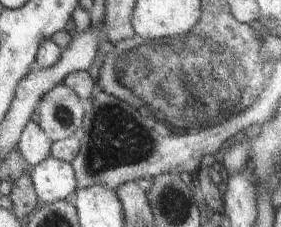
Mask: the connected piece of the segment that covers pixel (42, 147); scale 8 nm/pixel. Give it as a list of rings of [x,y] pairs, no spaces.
[[[34,118],[22,136],[19,152],[33,168],[36,168],[53,156],[53,144],[51,137]]]

